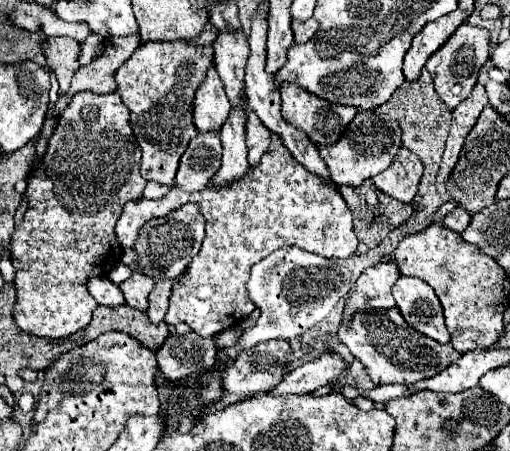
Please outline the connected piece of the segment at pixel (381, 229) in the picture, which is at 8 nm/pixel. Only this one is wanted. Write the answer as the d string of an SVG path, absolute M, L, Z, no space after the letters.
M366 180L364 184L360 184L356 188L354 186L340 186L340 194L344 196L346 206L350 208L352 216L354 216L354 232L356 232L356 236L360 240L356 254L364 254L364 252L376 248L386 238L386 234L390 230L404 224L416 212L414 204L404 204L404 202L394 200L392 196L378 190L372 180Z

